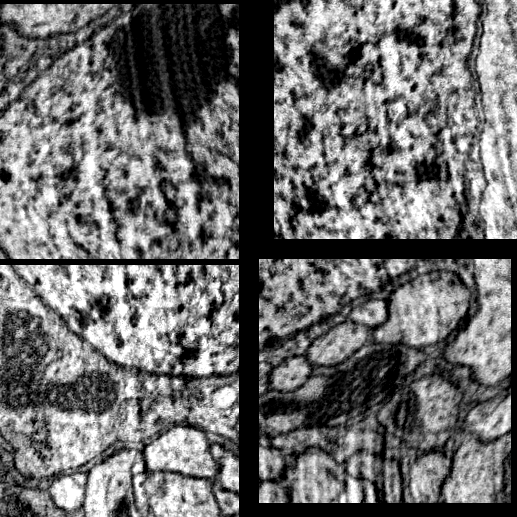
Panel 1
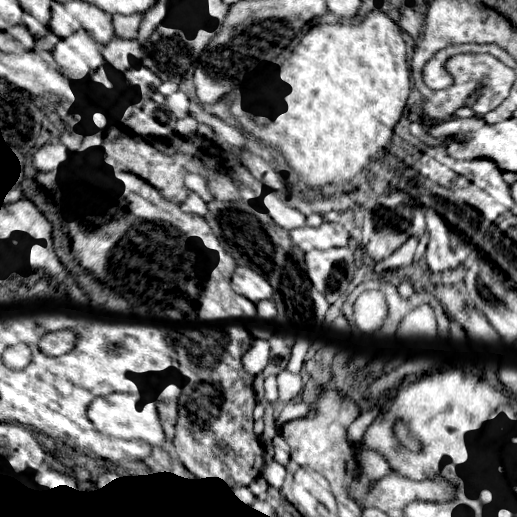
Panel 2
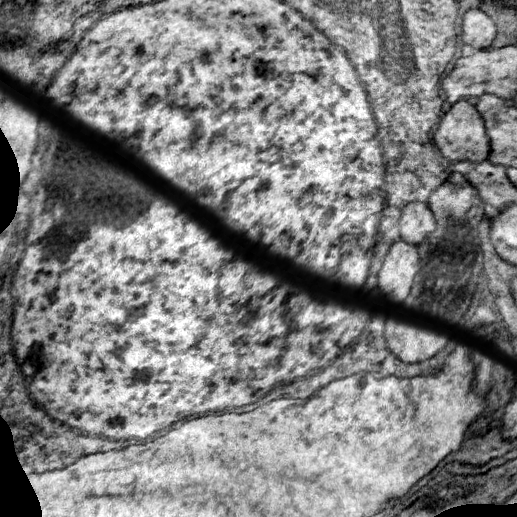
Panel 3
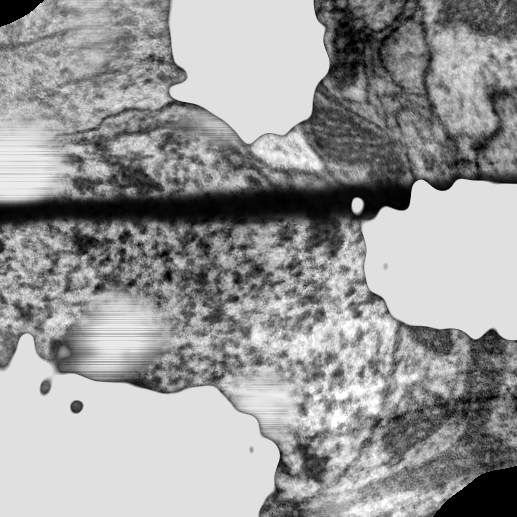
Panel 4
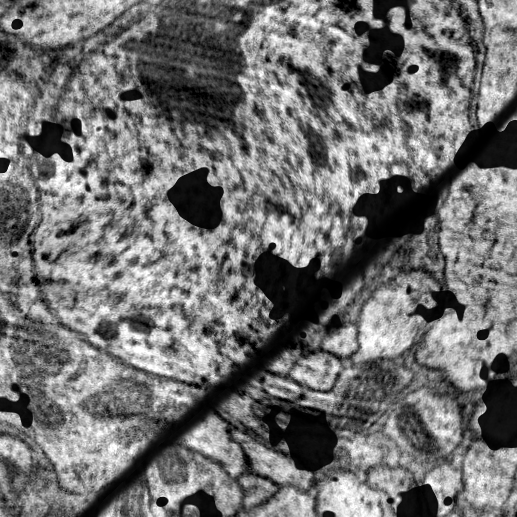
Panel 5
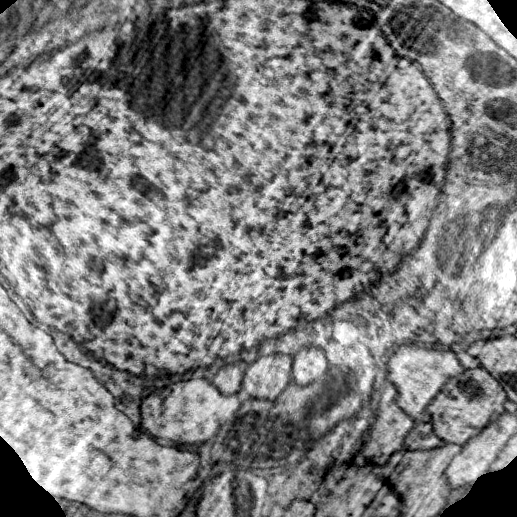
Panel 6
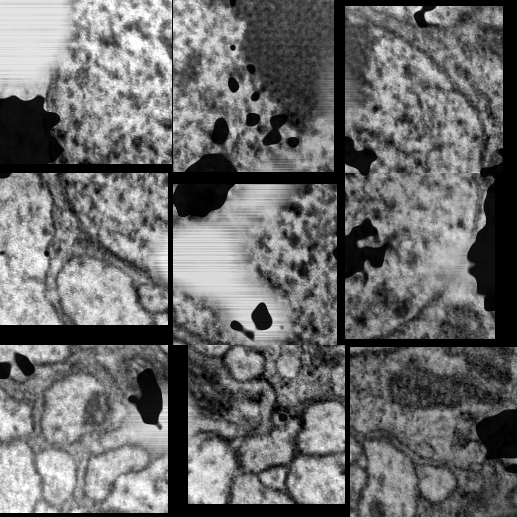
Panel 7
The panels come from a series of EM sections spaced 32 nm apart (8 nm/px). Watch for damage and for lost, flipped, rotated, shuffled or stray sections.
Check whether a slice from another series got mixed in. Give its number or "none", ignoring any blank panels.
2

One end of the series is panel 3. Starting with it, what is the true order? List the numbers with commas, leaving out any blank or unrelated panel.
3, 7, 1, 6, 5, 4

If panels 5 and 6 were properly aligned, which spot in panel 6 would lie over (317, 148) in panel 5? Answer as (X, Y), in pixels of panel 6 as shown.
(143, 185)

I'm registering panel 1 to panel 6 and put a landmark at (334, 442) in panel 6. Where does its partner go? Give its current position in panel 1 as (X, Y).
(301, 437)

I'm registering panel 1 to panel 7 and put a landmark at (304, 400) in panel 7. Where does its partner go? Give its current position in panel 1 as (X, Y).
(204, 427)

